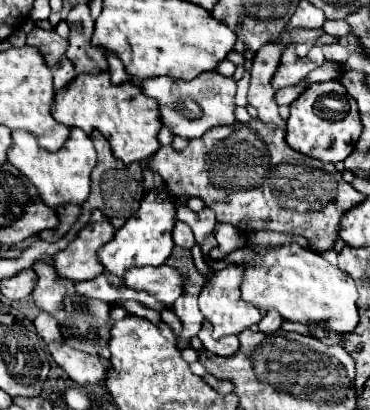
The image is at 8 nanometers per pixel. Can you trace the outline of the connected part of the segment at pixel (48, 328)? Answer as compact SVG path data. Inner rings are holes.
M39 312L37 320L35 320L33 324L35 324L39 336L41 336L47 344L49 344L49 342L63 342L63 336L59 334L59 326L57 326L57 322L51 320L47 312Z

